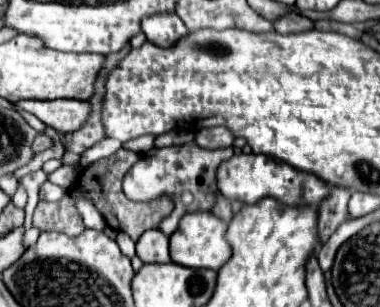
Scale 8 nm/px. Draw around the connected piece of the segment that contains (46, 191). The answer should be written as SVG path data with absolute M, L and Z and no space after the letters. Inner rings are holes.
M45 181L39 189L39 199L41 201L59 201L65 195L65 189L59 185L53 185L49 181Z

